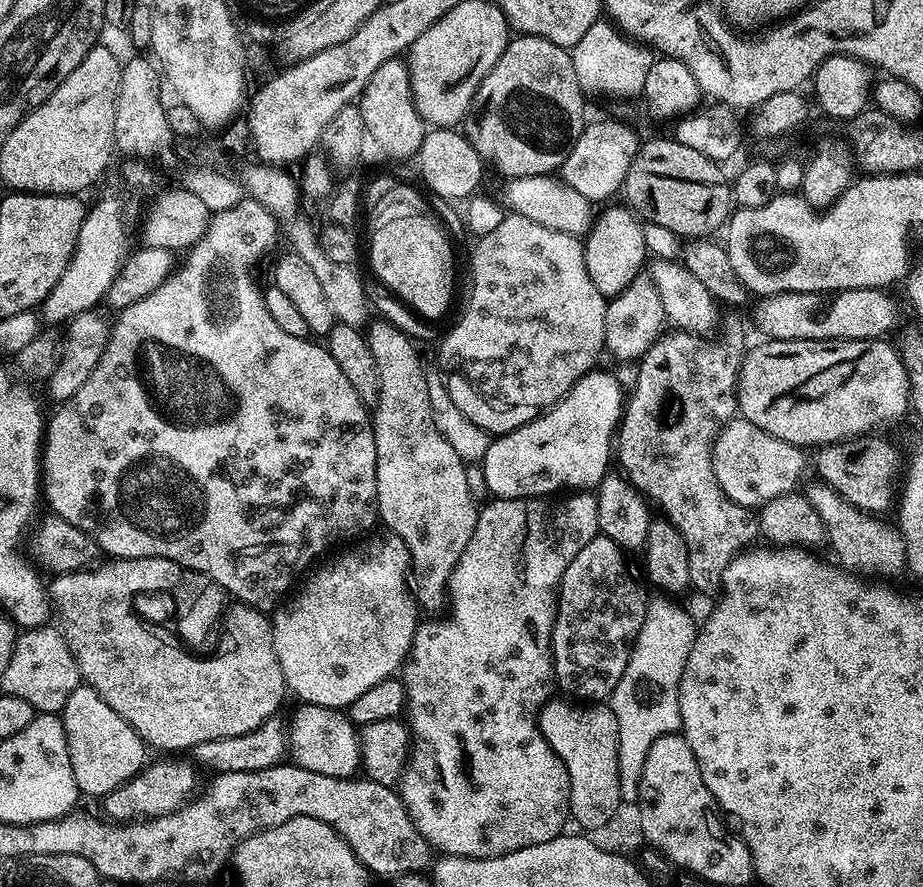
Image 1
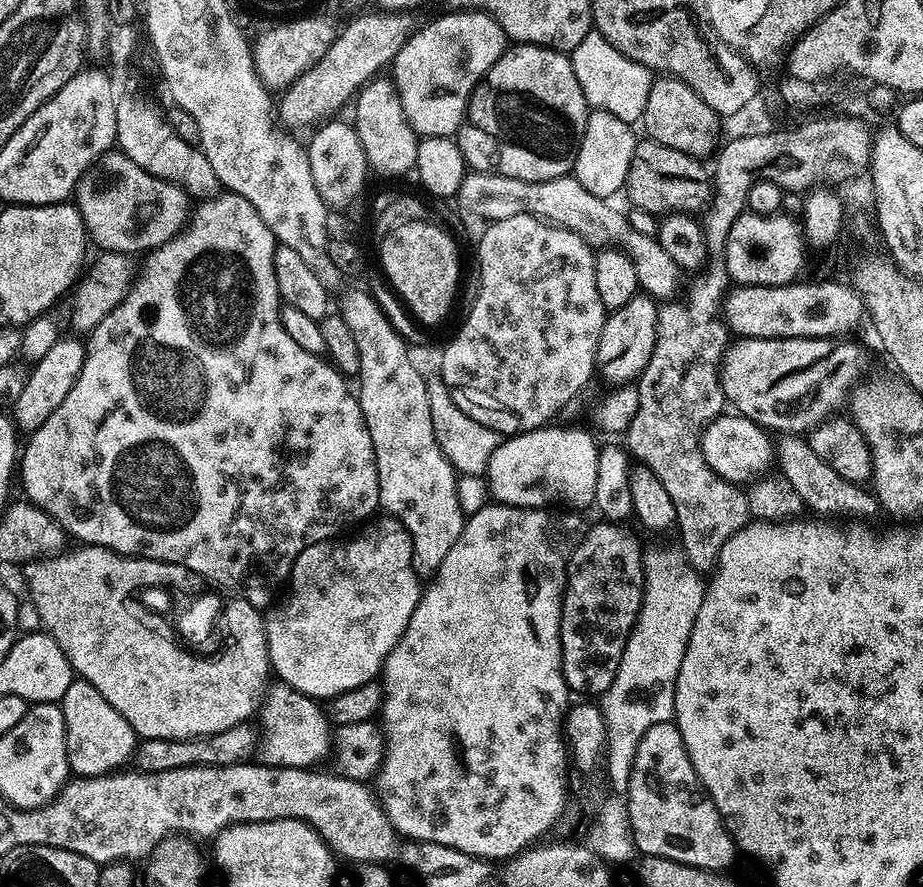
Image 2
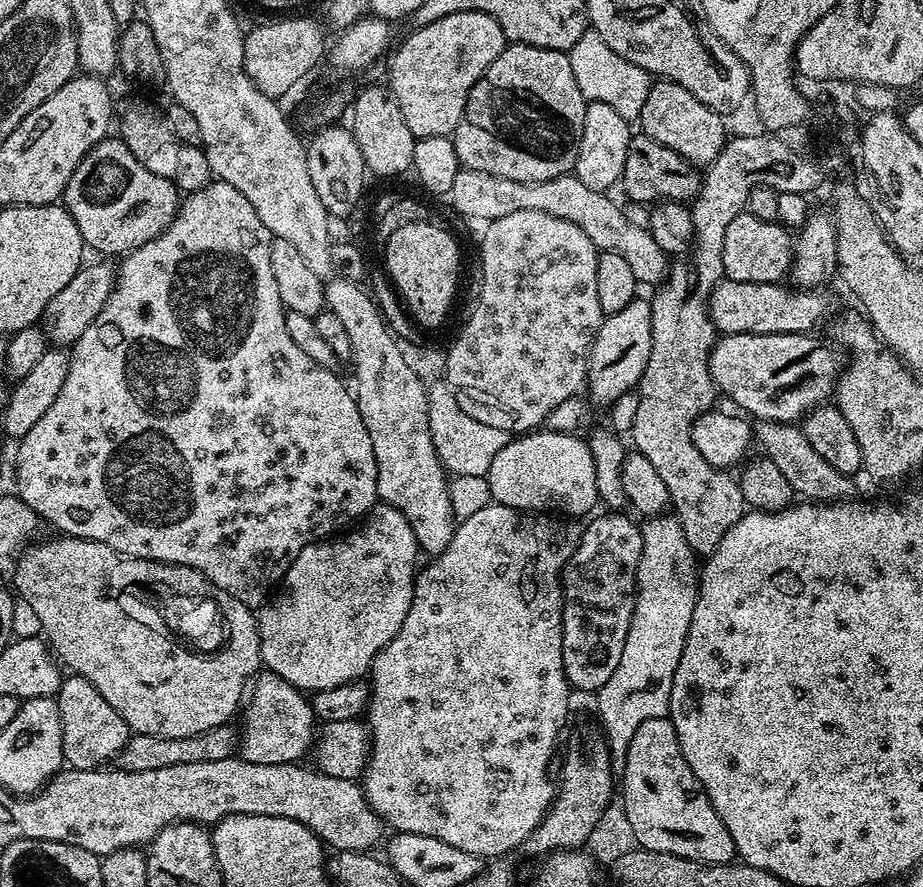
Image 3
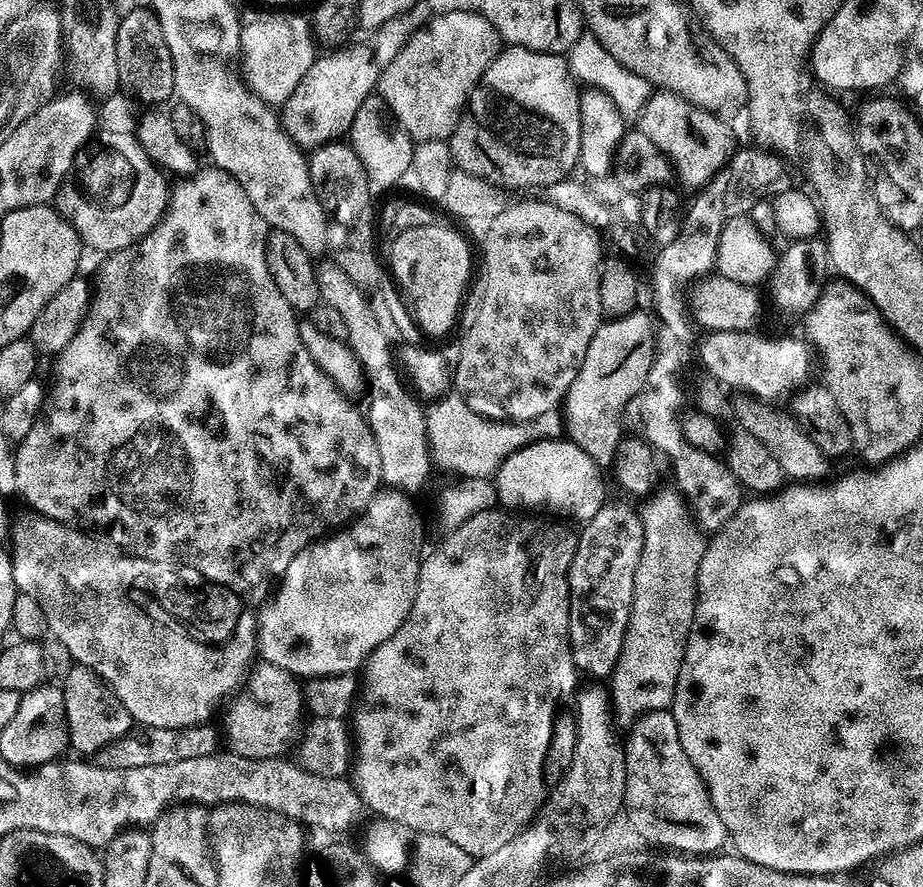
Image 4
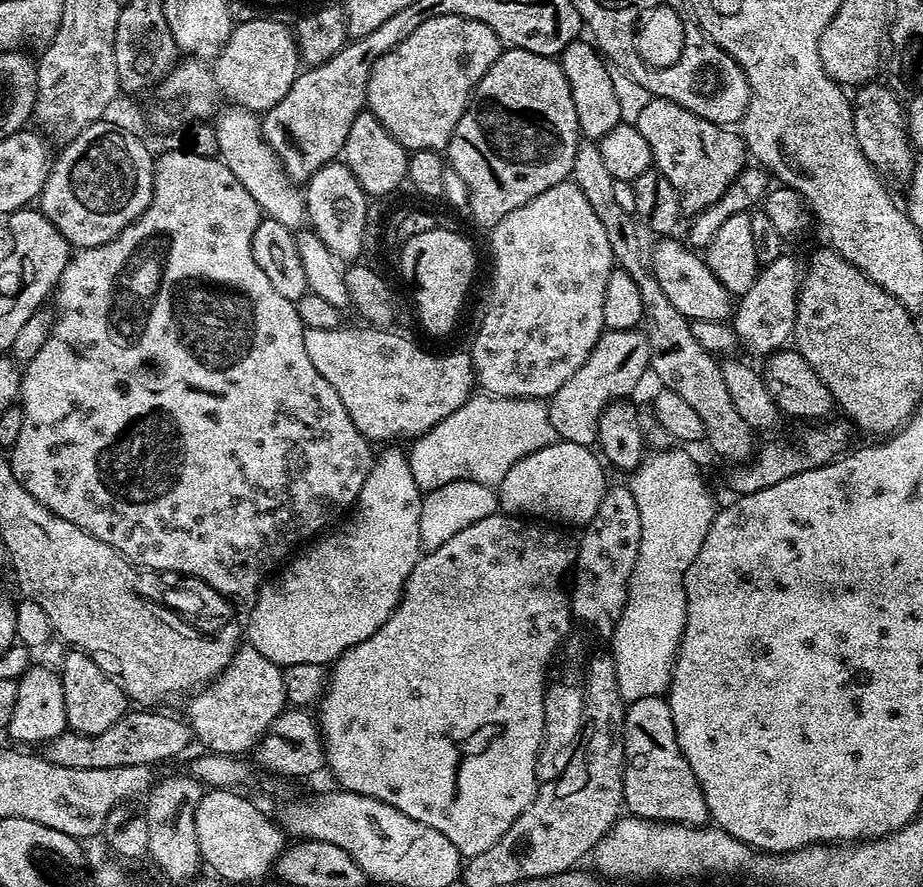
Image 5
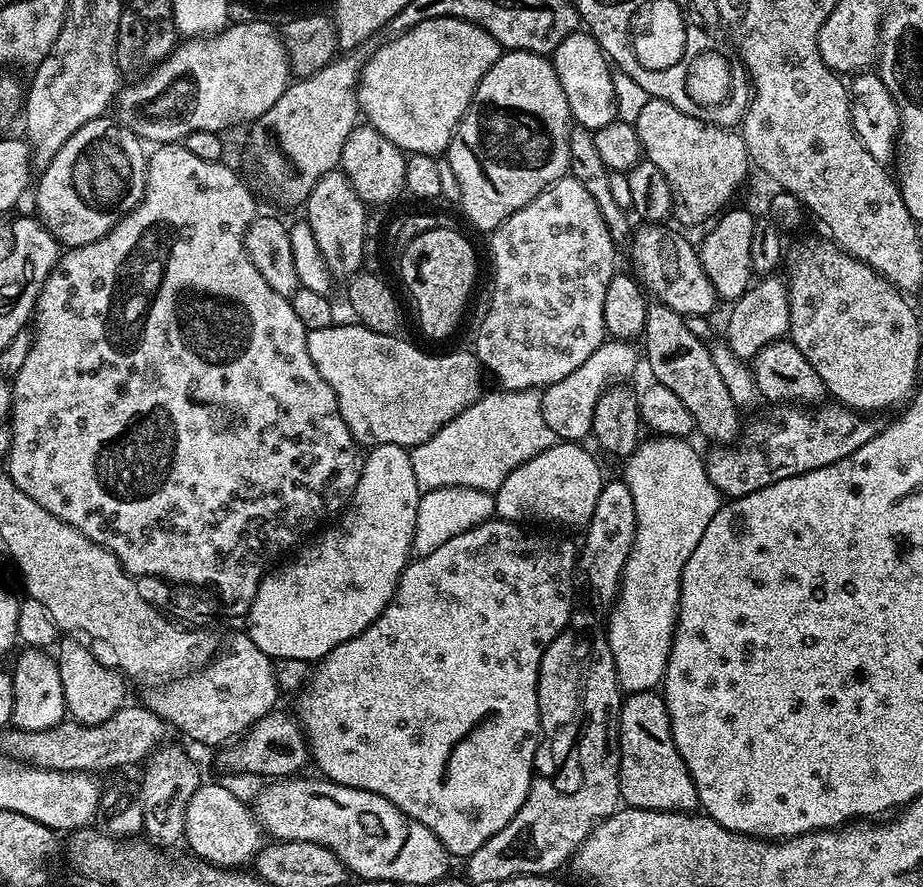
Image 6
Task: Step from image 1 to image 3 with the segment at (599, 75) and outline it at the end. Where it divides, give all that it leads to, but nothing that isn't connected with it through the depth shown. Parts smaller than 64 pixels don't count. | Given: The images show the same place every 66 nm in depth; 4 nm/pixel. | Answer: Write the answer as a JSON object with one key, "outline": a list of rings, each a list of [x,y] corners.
{"outline":[[[591,28],[584,31],[578,42],[569,49],[568,57],[575,81],[586,100],[606,102],[626,121],[634,122],[639,119],[652,85],[652,78],[648,73],[614,53]]]}

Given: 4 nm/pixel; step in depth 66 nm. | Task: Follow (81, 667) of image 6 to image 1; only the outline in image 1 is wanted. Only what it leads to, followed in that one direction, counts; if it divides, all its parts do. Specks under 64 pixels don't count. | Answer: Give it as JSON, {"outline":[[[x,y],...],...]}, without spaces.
{"outline":[[[76,688],[74,694],[66,698],[62,719],[74,782],[85,797],[106,797],[145,767],[146,745],[143,738],[132,729],[130,722],[126,722],[126,718],[122,718],[122,714],[118,714],[118,710],[110,710],[108,703],[93,688]]]}

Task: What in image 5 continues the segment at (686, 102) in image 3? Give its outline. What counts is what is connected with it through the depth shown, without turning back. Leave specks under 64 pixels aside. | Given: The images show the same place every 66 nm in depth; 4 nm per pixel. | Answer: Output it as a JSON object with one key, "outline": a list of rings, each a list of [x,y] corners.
{"outline":[[[651,98],[643,107],[635,126],[642,134],[642,138],[650,142],[652,162],[656,171],[668,179],[670,186],[674,186],[680,199],[681,213],[705,212],[711,204],[718,202],[718,198],[722,198],[722,194],[746,166],[744,137],[739,131],[710,122],[669,100]]]}

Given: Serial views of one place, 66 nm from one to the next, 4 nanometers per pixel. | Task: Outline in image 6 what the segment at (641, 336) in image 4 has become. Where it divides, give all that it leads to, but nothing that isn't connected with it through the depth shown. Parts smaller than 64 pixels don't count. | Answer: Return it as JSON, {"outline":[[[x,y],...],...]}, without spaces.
{"outline":[[[605,339],[604,343],[598,346],[598,350],[594,350],[594,354],[590,354],[590,358],[586,358],[586,362],[578,366],[578,370],[574,370],[574,374],[566,374],[566,378],[549,384],[540,394],[542,418],[546,418],[546,426],[550,426],[550,430],[554,430],[560,438],[571,437],[568,436],[571,432],[587,437],[592,430],[594,406],[598,406],[598,398],[613,378],[628,378],[635,370],[636,352],[638,356],[635,343]]]}

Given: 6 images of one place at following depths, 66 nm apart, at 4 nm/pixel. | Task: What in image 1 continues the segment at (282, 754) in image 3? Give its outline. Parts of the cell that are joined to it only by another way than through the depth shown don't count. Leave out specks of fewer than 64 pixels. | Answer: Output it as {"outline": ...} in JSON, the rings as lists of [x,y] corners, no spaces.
{"outline":[[[301,703],[300,709],[287,721],[291,763],[314,770],[314,774],[352,778],[360,768],[360,738],[357,725],[341,709]]]}

